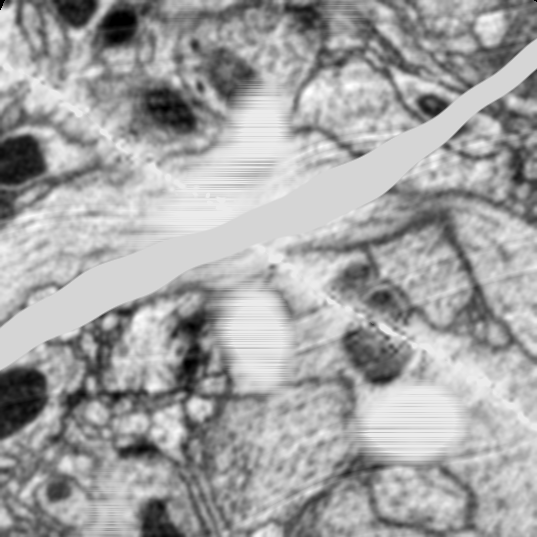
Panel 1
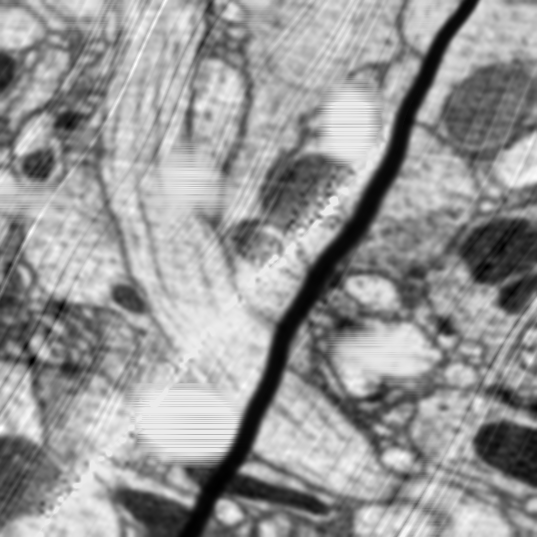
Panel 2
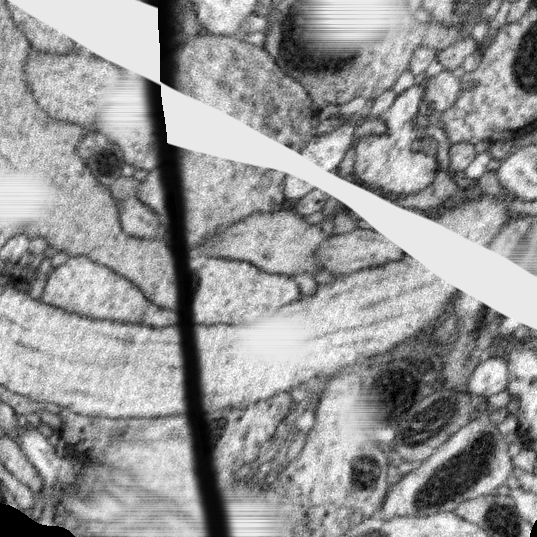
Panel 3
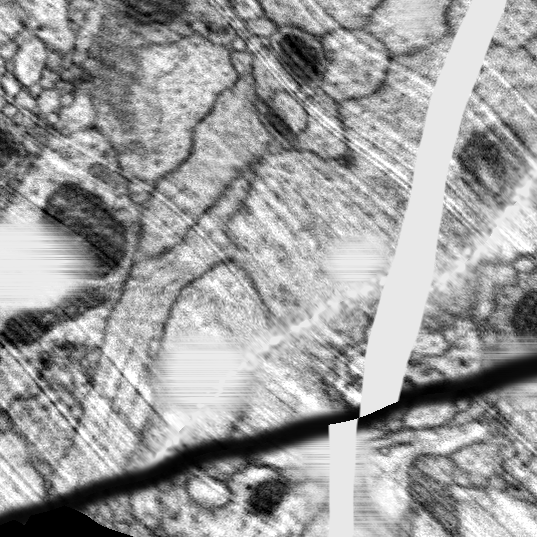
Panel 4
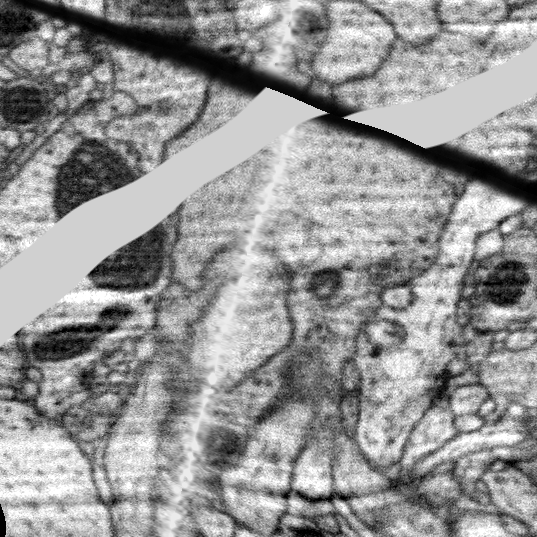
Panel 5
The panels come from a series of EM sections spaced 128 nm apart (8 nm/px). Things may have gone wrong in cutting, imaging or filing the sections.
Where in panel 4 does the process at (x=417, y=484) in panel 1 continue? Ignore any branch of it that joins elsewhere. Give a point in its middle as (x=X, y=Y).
(x=324, y=136)

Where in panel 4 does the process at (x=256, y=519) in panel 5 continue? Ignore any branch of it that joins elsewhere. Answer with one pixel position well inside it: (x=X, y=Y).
(x=292, y=400)

